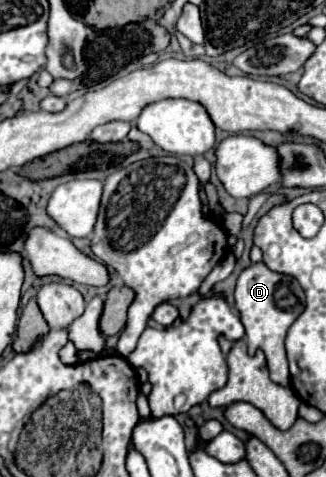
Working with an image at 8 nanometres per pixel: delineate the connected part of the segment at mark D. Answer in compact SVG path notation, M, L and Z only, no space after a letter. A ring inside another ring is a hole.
M255 263L247 267L239 279L235 289L235 307L241 313L241 321L247 327L247 347L253 355L257 349L265 351L267 365L271 371L271 379L279 385L289 385L289 367L285 357L285 335L293 321L305 309L305 293L301 285L287 275L271 271L265 263Z

